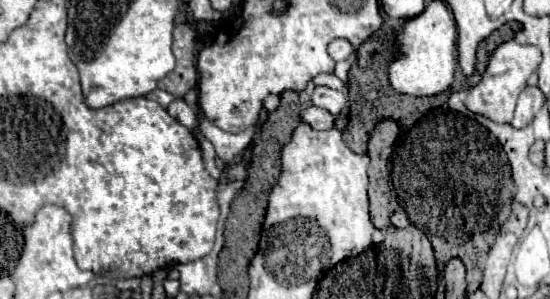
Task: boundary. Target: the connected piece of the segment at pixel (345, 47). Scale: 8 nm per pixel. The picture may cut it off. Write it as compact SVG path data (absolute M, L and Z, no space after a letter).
M342 38L332 40L332 42L330 42L330 46L328 46L328 54L330 54L336 62L350 58L350 56L352 56L352 52L354 52L352 44L350 44L348 40L342 40Z

